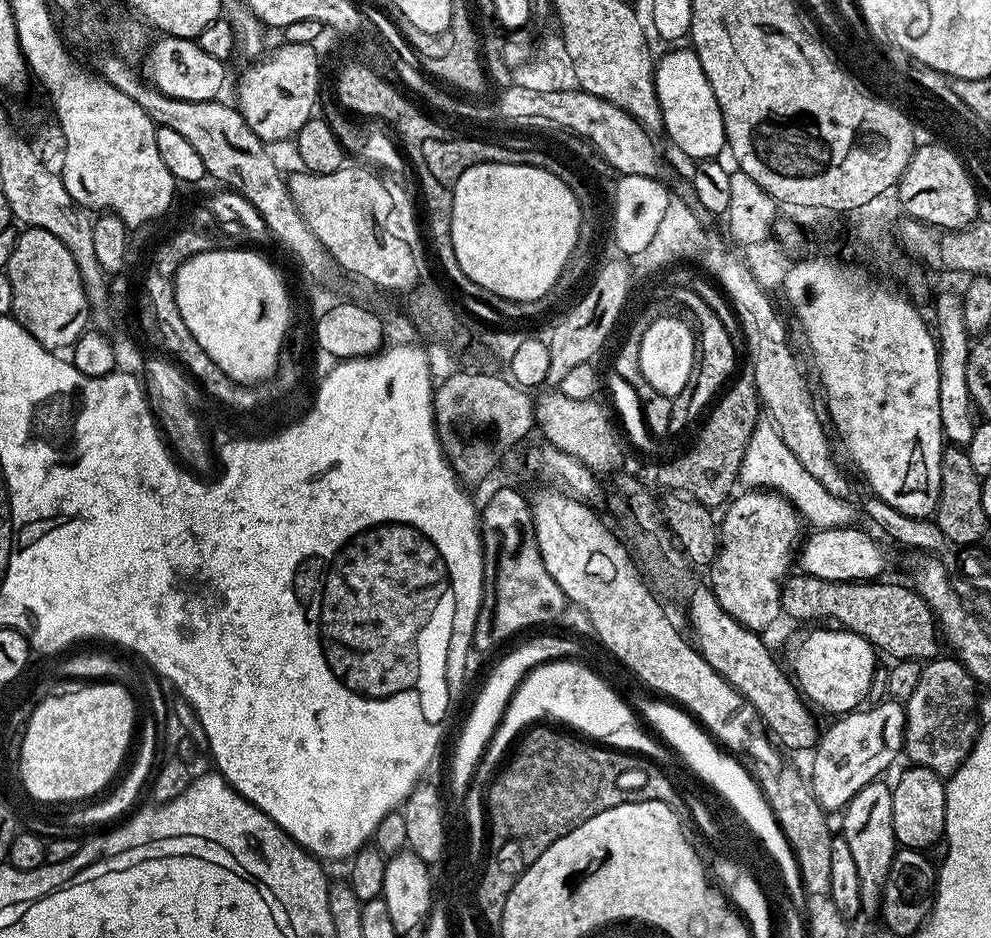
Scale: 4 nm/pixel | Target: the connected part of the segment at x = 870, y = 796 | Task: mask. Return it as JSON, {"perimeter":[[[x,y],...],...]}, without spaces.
{"perimeter":[[[883,779],[871,780],[848,805],[843,808],[845,826],[843,836],[846,846],[850,846],[850,854],[858,869],[858,886],[864,907],[863,915],[875,917],[880,910],[880,899],[886,886],[886,878],[890,874],[890,866],[894,862],[898,845],[894,834],[894,810],[892,809],[892,790]]]}

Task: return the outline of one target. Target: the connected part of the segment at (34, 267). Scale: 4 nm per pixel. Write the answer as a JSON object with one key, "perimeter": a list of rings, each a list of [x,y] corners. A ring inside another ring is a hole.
{"perimeter":[[[25,227],[7,266],[14,290],[12,316],[39,344],[49,350],[68,350],[89,327],[90,305],[78,274],[78,262],[50,230]],[[64,348],[64,349],[60,349]]]}

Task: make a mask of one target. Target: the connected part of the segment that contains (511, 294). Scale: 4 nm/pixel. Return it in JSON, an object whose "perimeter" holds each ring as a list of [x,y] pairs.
{"perimeter":[[[479,164],[470,166],[470,170],[466,170],[466,174],[462,174],[462,178],[458,178],[456,183],[451,185],[450,191],[452,193],[452,245],[458,266],[462,266],[469,282],[473,285],[476,283],[477,289],[498,294],[503,300],[537,300],[553,291],[579,238],[581,206],[577,193],[572,191],[570,185],[562,182],[562,178],[554,175],[550,170],[536,165]]]}

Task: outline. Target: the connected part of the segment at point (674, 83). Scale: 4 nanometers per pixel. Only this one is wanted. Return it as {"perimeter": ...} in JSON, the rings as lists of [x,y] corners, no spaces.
{"perimeter":[[[676,46],[673,52],[655,61],[656,93],[662,106],[664,132],[672,139],[672,144],[680,152],[685,152],[692,162],[711,160],[719,157],[726,148],[724,123],[718,110],[718,98],[706,82],[702,62],[698,62],[696,53],[688,46]]]}

